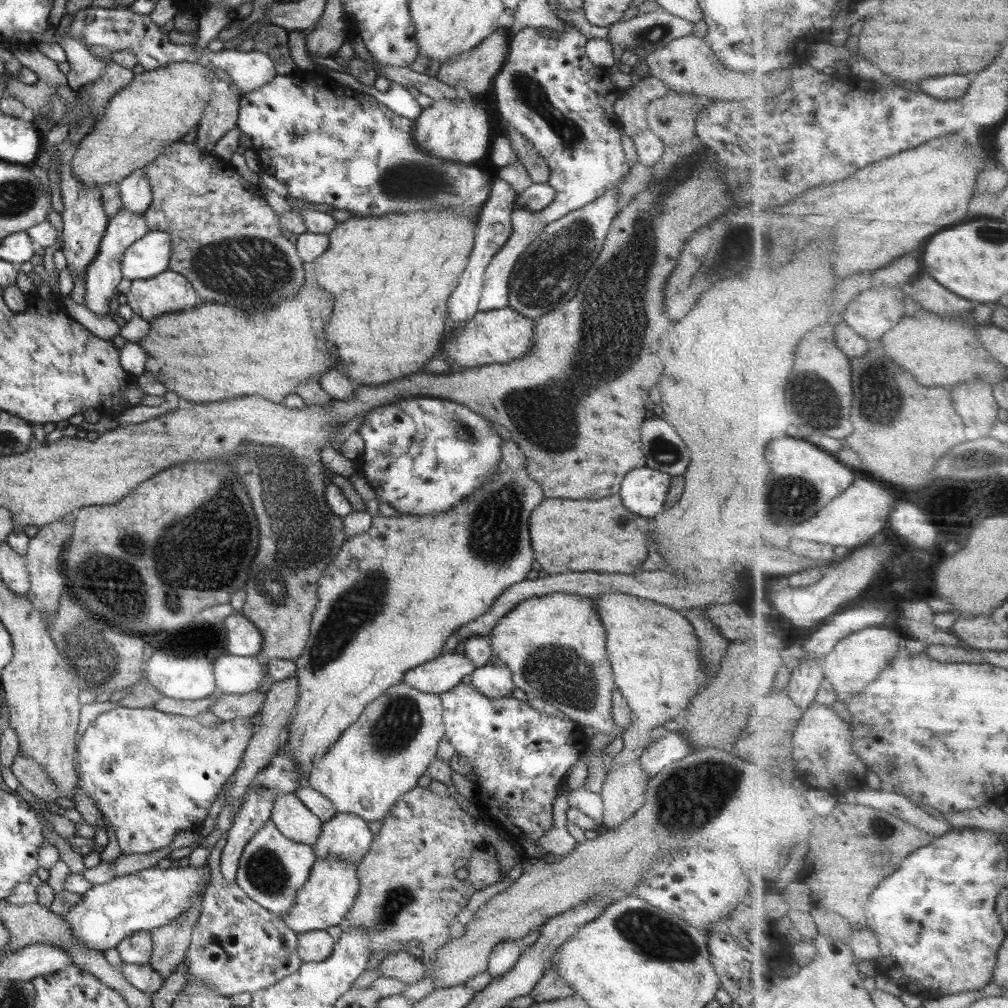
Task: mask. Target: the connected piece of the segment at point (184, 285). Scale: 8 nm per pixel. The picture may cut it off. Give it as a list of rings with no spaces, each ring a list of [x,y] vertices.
[[[170,269],[156,277],[131,281],[125,295],[134,314],[149,321],[166,313],[190,310],[202,302],[190,281]]]

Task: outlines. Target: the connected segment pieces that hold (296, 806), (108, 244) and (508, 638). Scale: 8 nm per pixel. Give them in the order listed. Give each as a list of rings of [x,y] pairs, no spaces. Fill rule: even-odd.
[[[295,793],[279,794],[271,810],[271,821],[286,838],[313,847],[322,821],[304,806]]]
[[[122,207],[114,216],[108,219],[106,234],[99,244],[98,254],[85,270],[86,295],[83,302],[92,312],[102,315],[112,315],[109,307],[110,299],[118,295],[117,286],[123,279],[121,260],[123,254],[144,235],[149,229],[143,214],[132,212]]]
[[[552,593],[526,599],[499,618],[491,634],[493,654],[511,670],[516,687],[549,701],[586,731],[598,728],[615,738],[622,736],[627,727],[616,725],[611,713],[616,686],[606,654],[606,629],[592,597]]]

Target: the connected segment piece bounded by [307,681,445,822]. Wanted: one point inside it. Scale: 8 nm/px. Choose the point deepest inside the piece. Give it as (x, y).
(379, 757)

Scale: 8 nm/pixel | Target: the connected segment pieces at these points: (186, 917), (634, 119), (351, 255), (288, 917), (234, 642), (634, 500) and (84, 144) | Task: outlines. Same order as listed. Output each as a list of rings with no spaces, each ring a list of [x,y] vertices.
[[[210,874],[209,880],[207,880],[207,882],[203,882],[203,890],[201,890],[201,894],[191,902],[191,907],[188,911],[180,915],[178,919],[174,920],[174,922],[170,922],[168,925],[160,928],[153,929],[150,932],[150,936],[152,936],[152,957],[148,960],[148,965],[154,968],[154,972],[158,972],[158,976],[162,976],[163,983],[166,981],[166,978],[176,970],[174,968],[184,961],[186,950],[191,944],[191,933],[193,932],[198,918],[201,916],[201,900],[204,898],[205,890],[207,889],[209,882]]]
[[[645,74],[637,77],[635,85],[625,90],[623,96],[614,103],[614,113],[622,130],[634,138],[640,131],[646,131],[647,123],[646,104],[668,93],[663,82],[654,76]]]
[[[454,209],[437,210],[437,212],[438,214],[430,211],[391,212],[377,217],[349,217],[344,222],[337,222],[337,226],[328,234],[328,250],[312,261],[314,268],[312,268],[310,276],[314,278],[314,284],[321,286],[324,290],[328,290],[334,296],[334,312],[332,312],[328,324],[324,326],[324,332],[326,332],[326,338],[328,338],[327,349],[338,358],[338,364],[342,364],[346,372],[344,376],[358,385],[381,385],[394,380],[396,377],[402,378],[410,373],[424,370],[424,364],[438,354],[442,338],[448,337],[449,312],[447,302],[451,292],[456,288],[460,275],[466,268],[472,252],[478,216],[465,217],[459,215]]]
[[[317,858],[307,881],[296,893],[294,906],[290,907],[286,915],[282,915],[282,922],[296,934],[314,930],[326,931],[329,927],[340,925],[351,912],[360,887],[356,863],[342,859]]]
[[[242,613],[229,614],[223,624],[228,633],[228,652],[236,656],[257,656],[263,645],[262,631]]]
[[[642,467],[626,474],[618,494],[630,512],[649,519],[664,511],[670,486],[670,475]]]
[[[171,62],[166,66],[135,74],[130,84],[112,96],[89,133],[79,142],[78,150],[72,157],[72,172],[83,185],[98,187],[123,181],[136,169],[143,169],[150,164],[163,150],[181,140],[188,132],[199,125],[205,108],[213,101],[214,82],[218,81],[216,68],[203,65],[202,62]]]

